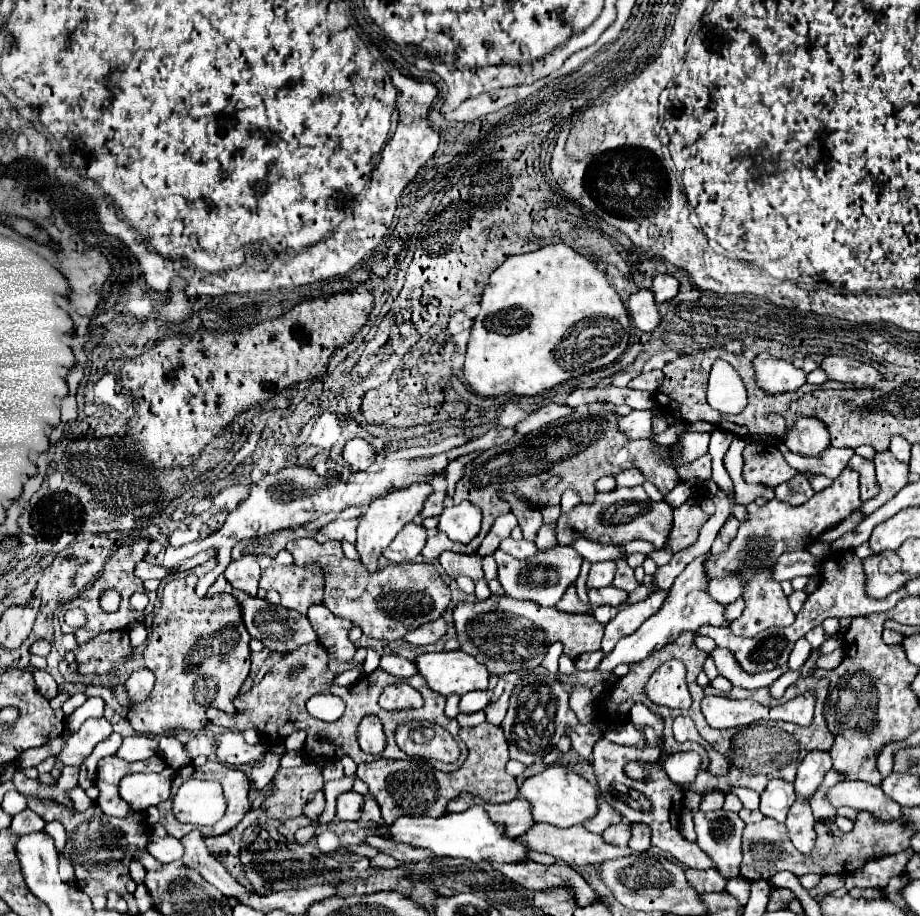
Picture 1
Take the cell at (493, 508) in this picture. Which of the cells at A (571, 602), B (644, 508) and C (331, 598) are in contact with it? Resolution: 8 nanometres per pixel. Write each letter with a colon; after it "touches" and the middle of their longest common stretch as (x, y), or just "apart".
A: apart
B: touches (590, 502)
C: touches (428, 562)

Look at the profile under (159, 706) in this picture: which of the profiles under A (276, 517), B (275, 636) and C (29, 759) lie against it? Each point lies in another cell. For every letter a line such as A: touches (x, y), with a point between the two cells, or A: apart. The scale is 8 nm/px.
A: touches (195, 591)
B: touches (241, 617)
C: apart

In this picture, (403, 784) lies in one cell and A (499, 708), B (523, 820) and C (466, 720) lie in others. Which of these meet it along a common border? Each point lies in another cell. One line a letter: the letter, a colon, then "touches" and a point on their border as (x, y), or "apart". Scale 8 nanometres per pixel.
A: touches (492, 723)
B: touches (501, 801)
C: touches (474, 726)

